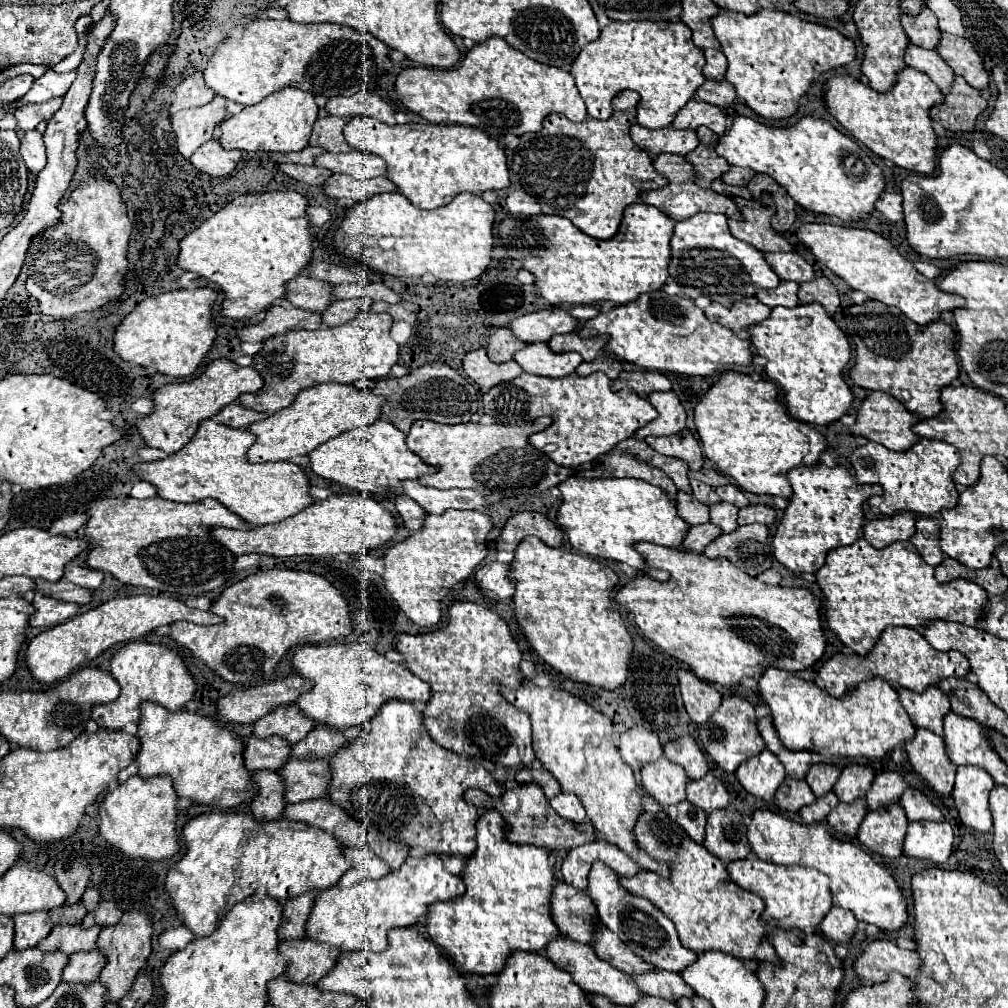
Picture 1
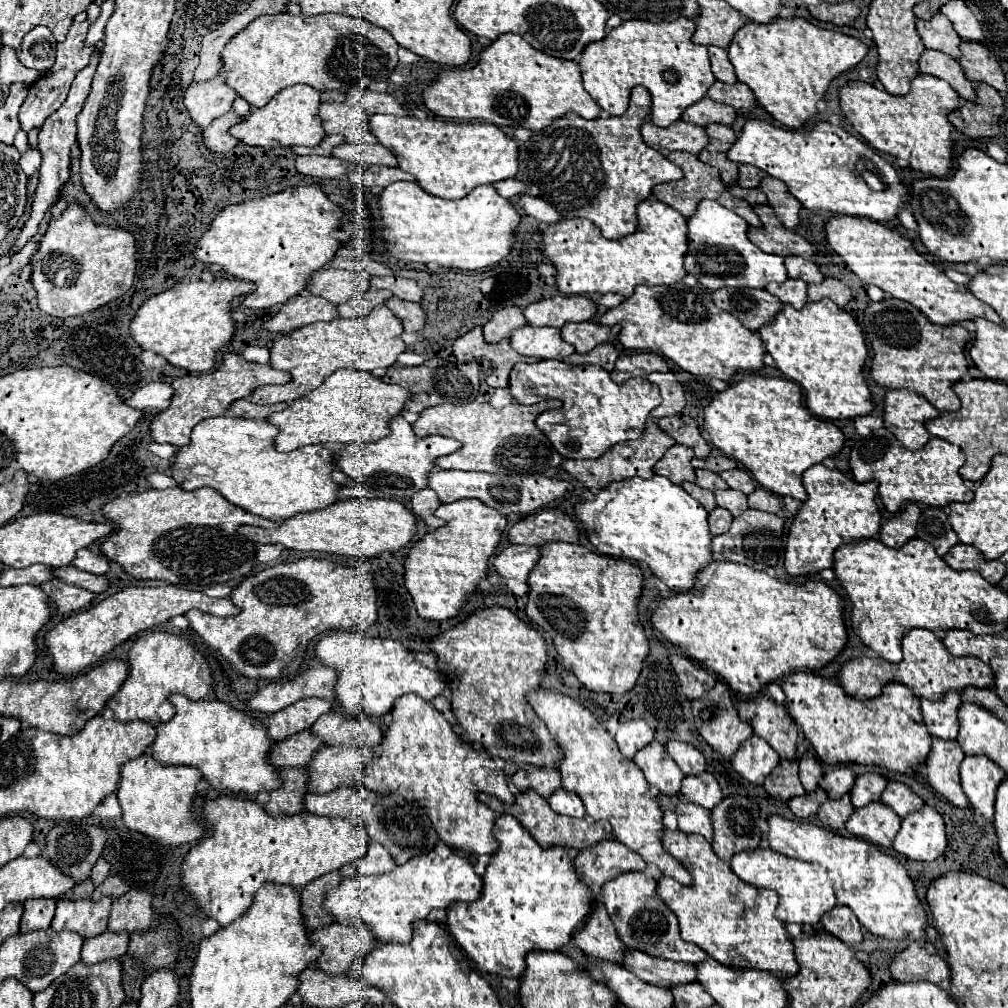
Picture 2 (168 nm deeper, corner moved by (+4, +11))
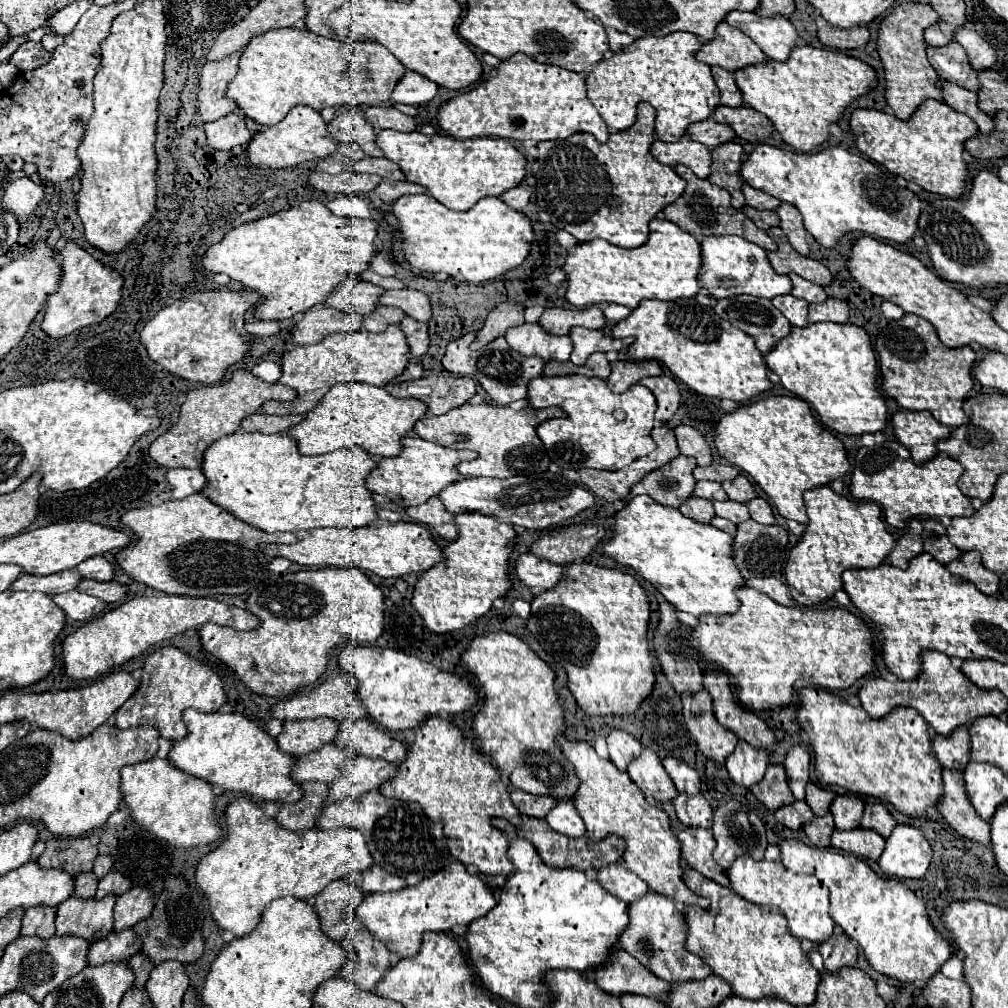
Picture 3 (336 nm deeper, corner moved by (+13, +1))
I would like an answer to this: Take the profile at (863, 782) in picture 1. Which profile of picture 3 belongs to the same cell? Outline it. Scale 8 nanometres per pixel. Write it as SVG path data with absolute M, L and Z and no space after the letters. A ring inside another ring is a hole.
M812 781L806 787L806 803L810 805L810 809L814 811L814 815L818 815L818 817L822 817L822 815L826 815L830 811L830 805L832 805L834 797L836 797L834 791L822 789L822 787L818 787Z

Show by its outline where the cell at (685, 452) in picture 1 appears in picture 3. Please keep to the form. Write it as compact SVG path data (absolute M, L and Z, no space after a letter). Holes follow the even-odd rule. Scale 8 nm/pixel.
M678 425L678 427L674 427L674 435L676 435L678 449L682 455L694 457L700 467L706 467L712 463L710 447L704 441L704 437L700 435L700 431L696 431L694 427L688 427L688 425Z

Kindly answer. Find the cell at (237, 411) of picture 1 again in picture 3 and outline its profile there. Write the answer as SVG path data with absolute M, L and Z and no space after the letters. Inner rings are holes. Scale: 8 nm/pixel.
M254 413L252 417L244 417L242 429L244 431L260 431L260 433L286 433L288 427L300 423L300 415L266 415L266 413Z

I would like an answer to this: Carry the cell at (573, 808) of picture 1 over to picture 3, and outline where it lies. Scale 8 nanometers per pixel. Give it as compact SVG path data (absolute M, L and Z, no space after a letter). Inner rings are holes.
M570 799L558 801L556 807L552 809L552 813L548 813L546 821L554 831L568 835L568 837L582 837L586 833L584 821L578 815L578 811Z

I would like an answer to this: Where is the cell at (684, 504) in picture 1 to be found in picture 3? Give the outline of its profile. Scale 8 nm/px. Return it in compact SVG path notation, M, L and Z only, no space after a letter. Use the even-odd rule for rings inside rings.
M688 497L688 499L680 505L680 513L686 515L686 517L692 517L694 521L710 523L710 519L714 517L714 507L712 507L712 501L708 501L708 499Z

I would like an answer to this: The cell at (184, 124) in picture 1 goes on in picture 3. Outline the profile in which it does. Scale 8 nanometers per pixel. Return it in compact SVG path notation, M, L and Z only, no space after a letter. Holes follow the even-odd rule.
M240 51L232 57L226 57L224 61L206 63L200 81L198 81L198 93L196 93L196 113L202 117L204 123L216 121L228 113L236 111L236 103L228 101L224 97L226 85L232 81L232 77L238 71L238 57Z

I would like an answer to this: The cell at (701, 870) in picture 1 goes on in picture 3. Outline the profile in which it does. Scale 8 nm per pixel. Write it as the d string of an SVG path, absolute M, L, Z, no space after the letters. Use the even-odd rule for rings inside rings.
M684 865L682 877L696 895L710 899L710 909L686 905L686 949L690 953L698 955L716 977L724 979L744 999L776 997L792 1005L810 1005L814 1001L820 973L800 949L800 939L788 933L778 907L750 903L690 865Z

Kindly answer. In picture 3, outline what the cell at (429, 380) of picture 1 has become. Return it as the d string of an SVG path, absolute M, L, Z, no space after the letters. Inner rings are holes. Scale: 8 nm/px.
M428 375L392 385L394 397L414 397L428 405L428 415L444 415L454 407L462 407L476 393L476 383L470 377Z

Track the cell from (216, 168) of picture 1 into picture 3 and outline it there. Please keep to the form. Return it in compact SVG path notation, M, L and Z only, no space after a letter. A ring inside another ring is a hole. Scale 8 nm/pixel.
M236 113L206 123L204 131L206 131L206 143L216 151L230 151L232 147L246 145L252 139L252 133L244 123L244 115L240 117Z

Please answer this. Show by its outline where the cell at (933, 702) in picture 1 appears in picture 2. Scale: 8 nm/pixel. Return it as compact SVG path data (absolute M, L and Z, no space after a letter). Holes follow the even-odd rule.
M949 695L945 703L929 703L929 699L921 699L921 709L923 709L923 721L933 737L939 739L957 739L959 733L959 719L957 719L957 709L961 707L961 697Z

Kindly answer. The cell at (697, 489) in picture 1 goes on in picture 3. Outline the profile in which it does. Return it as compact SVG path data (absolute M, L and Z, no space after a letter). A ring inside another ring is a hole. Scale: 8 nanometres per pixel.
M696 481L696 487L694 487L694 497L702 497L702 499L710 499L710 501L726 501L726 493L722 489L720 483L714 483L714 481Z

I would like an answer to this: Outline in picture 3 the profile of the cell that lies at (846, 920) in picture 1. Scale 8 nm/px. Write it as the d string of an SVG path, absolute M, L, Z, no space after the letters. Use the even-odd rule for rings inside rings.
M832 933L830 939L826 939L824 943L820 943L818 951L822 953L824 957L824 967L828 971L838 971L840 967L848 965L848 967L854 967L856 965L856 959L858 959L858 949L854 945L852 939L848 939L846 933Z

